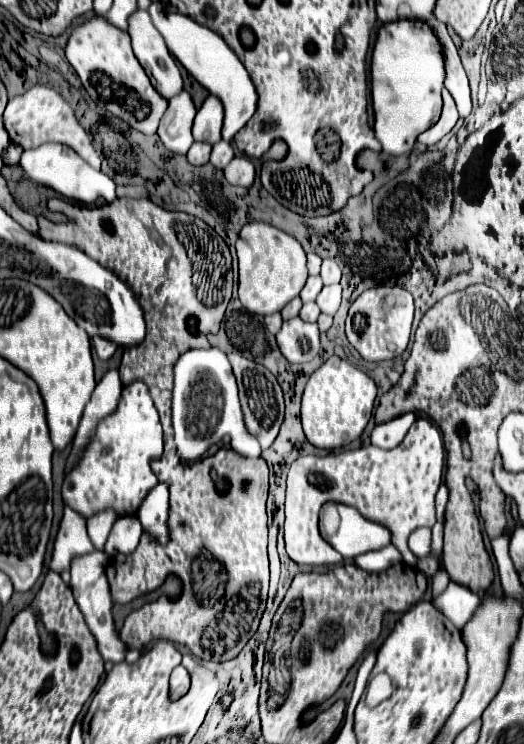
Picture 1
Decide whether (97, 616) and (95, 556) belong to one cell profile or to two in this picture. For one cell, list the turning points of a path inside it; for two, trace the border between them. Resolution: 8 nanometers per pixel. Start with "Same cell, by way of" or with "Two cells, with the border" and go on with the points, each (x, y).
Same cell, by way of (98, 612), (89, 589)

